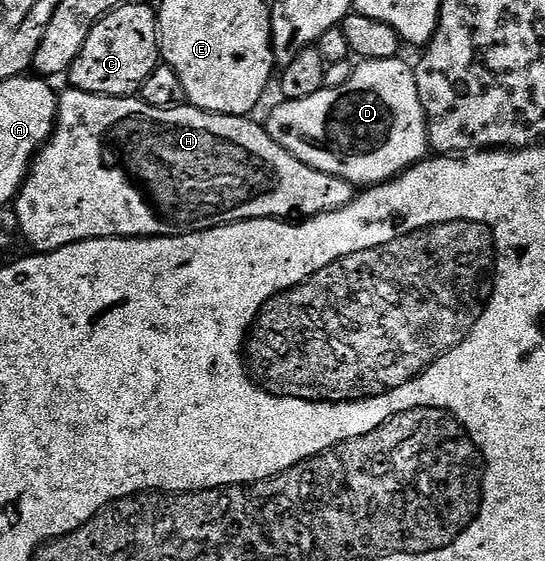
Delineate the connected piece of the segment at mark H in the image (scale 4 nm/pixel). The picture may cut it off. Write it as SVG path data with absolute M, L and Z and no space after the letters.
M65 89L57 100L57 125L53 136L45 142L44 147L33 156L29 165L29 174L25 176L25 184L17 193L17 223L21 226L21 235L30 243L37 253L57 251L72 243L82 243L88 239L140 239L142 237L160 237L162 235L190 235L200 231L209 231L213 227L223 227L226 223L243 223L247 219L280 219L288 220L289 215L312 217L328 211L338 211L340 207L355 198L354 184L345 179L335 177L331 173L316 171L311 165L299 161L283 145L279 145L270 137L268 130L252 118L243 115L220 115L214 111L204 111L192 105L155 109L155 105L147 105L139 97L128 95L92 95L86 91Z

